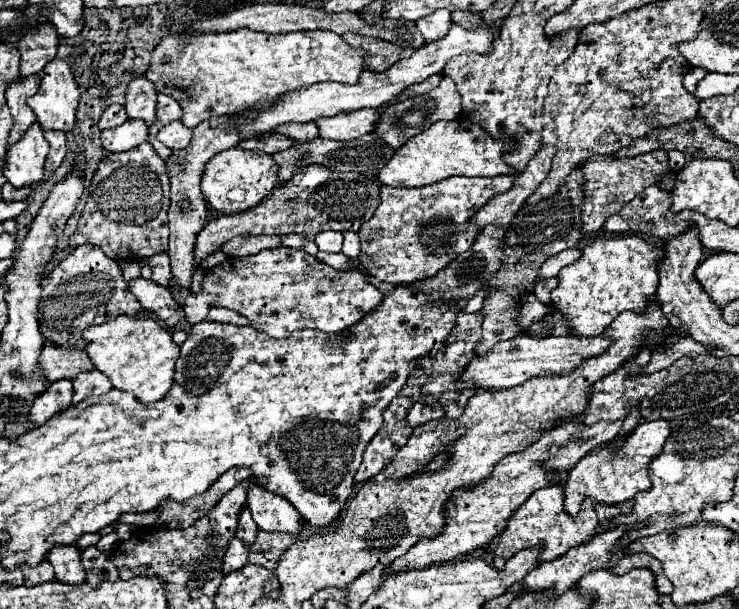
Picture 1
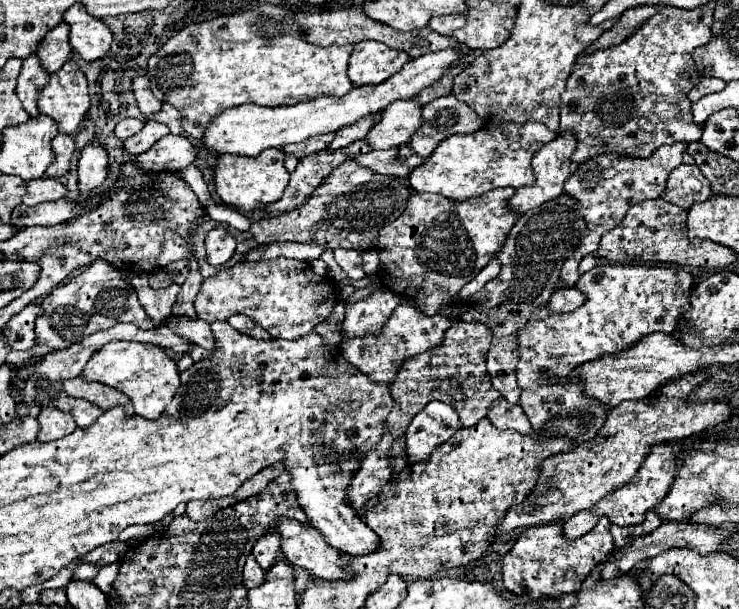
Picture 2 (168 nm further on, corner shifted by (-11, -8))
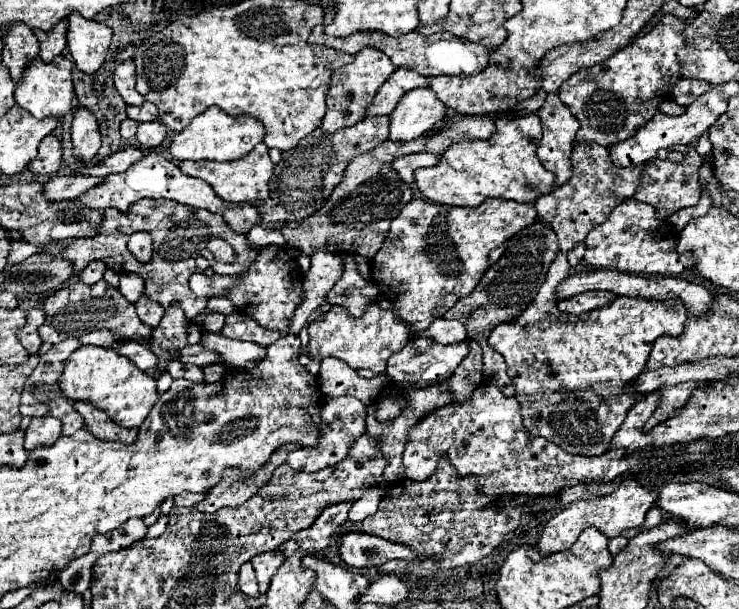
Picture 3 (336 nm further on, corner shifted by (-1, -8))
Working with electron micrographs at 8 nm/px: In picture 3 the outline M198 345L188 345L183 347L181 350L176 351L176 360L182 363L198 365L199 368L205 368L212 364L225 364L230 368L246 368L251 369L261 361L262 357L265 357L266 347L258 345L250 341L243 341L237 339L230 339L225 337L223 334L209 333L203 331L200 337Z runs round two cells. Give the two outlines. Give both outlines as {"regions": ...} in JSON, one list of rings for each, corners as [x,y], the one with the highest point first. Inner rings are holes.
{"regions":[[[[203,331],[198,345],[220,356],[222,364],[230,368],[251,369],[265,357],[266,347],[250,341],[230,339],[223,334]]],[[[188,345],[183,347],[181,350],[176,351],[176,360],[182,363],[198,365],[199,368],[205,368],[205,366],[210,366],[212,364],[221,364],[220,356],[214,354],[212,351],[206,350],[205,347],[201,345]]]]}

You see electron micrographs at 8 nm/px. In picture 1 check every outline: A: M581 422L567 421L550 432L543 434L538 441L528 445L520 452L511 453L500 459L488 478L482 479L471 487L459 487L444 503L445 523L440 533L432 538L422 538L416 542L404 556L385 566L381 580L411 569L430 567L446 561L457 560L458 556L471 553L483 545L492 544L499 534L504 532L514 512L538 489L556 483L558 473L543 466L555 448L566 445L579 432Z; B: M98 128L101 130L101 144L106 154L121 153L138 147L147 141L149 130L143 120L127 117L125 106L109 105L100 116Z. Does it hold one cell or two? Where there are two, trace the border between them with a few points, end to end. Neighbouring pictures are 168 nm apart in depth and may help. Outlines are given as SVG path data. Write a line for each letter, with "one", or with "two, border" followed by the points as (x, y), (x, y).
A: one
B: two, border (128, 119), (117, 126), (101, 130)

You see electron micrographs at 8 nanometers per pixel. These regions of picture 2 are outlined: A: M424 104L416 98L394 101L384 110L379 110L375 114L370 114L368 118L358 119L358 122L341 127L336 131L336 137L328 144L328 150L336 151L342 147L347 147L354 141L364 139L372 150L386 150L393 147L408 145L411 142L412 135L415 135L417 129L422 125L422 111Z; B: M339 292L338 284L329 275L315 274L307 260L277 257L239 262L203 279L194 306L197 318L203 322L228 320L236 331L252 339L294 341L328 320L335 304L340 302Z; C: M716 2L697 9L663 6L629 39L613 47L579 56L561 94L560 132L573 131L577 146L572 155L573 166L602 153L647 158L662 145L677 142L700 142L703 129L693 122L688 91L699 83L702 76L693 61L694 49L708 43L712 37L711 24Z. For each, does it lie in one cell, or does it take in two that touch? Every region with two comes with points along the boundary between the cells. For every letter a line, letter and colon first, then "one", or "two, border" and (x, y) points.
A: two, border (382, 110), (379, 113), (379, 118), (367, 131), (364, 138)
B: two, border (227, 319), (233, 313), (246, 314), (262, 326), (272, 337)
C: one

